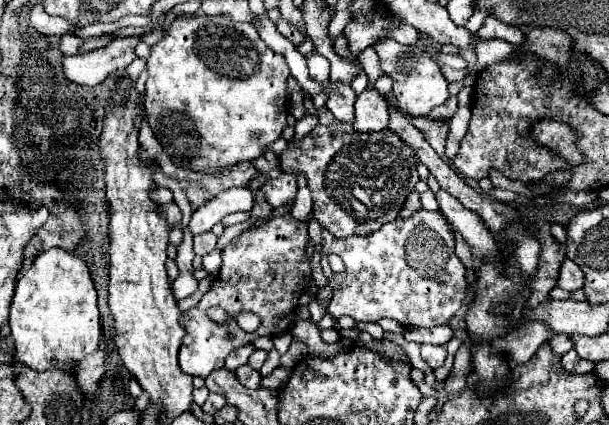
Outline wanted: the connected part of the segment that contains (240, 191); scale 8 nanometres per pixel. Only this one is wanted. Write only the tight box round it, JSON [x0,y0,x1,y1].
[189,188,253,236]

